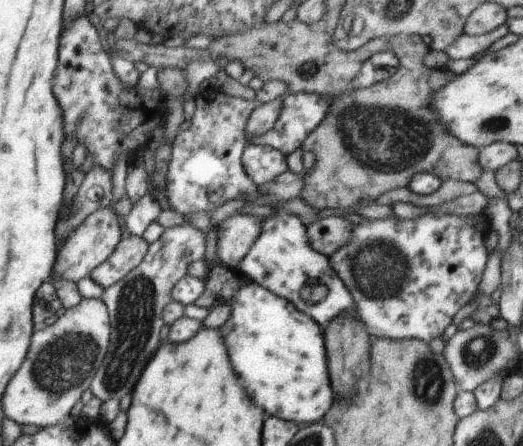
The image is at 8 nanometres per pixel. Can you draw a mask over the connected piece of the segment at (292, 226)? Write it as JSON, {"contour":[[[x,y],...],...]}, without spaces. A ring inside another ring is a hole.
{"contour":[[[277,212],[263,217],[261,235],[257,237],[250,251],[247,251],[239,269],[251,281],[256,281],[267,288],[267,291],[275,292],[275,295],[282,296],[283,299],[291,299],[295,307],[303,309],[305,315],[310,315],[311,319],[317,319],[323,327],[343,311],[347,311],[349,315],[355,313],[349,289],[345,287],[339,275],[331,269],[328,257],[311,247],[309,237],[307,237],[306,223],[296,215]],[[312,282],[321,283],[327,287],[327,295],[315,305],[309,305],[301,299],[301,289]]]}

